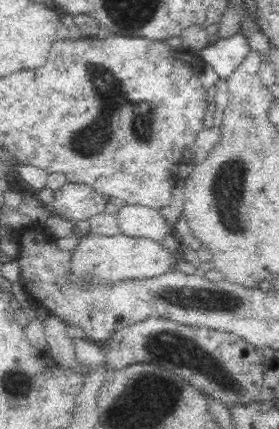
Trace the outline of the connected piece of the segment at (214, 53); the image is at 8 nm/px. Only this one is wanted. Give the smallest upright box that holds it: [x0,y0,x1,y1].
[197,32,249,85]

